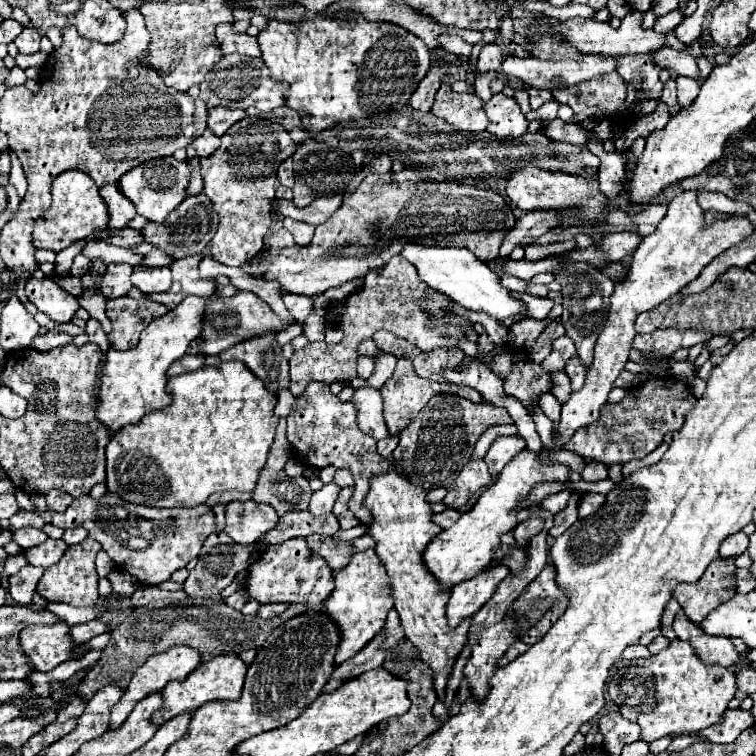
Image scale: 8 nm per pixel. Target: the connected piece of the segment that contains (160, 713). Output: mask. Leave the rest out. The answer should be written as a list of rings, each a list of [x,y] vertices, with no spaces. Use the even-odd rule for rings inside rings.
[[[219,654],[219,656],[215,656],[213,660],[197,666],[185,680],[181,680],[181,682],[171,680],[163,688],[163,708],[157,710],[151,716],[151,720],[155,722],[155,726],[161,726],[163,722],[171,720],[173,716],[181,714],[181,712],[197,710],[205,702],[211,702],[211,700],[237,700],[241,696],[245,672],[247,672],[247,664],[237,654]]]

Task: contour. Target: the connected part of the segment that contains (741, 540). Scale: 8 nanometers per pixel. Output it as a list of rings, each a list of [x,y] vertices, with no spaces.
[[[743,532],[733,534],[731,538],[723,540],[723,546],[719,548],[719,556],[723,556],[723,558],[739,556],[739,554],[743,554],[747,550],[747,546],[749,546],[749,538]]]

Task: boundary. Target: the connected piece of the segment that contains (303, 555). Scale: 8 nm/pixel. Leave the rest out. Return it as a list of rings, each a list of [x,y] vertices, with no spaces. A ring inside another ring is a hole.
[[[291,538],[279,546],[269,546],[257,562],[249,566],[247,592],[251,598],[257,598],[261,604],[269,602],[305,602],[319,604],[333,590],[331,568],[327,562],[309,550],[303,538]]]

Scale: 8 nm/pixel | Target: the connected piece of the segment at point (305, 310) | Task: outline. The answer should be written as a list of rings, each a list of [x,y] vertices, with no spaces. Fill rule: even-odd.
[[[285,292],[285,294],[283,294],[283,302],[285,302],[287,310],[291,312],[291,316],[293,316],[299,324],[307,318],[307,314],[309,314],[311,308],[313,308],[311,298],[309,298],[309,296],[301,296],[301,294]]]

